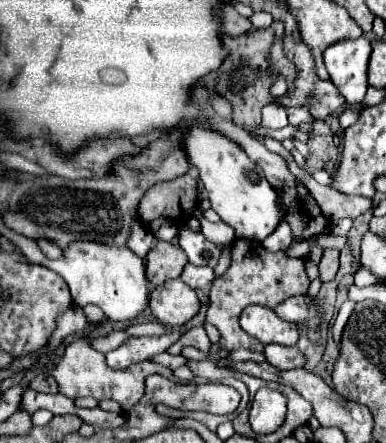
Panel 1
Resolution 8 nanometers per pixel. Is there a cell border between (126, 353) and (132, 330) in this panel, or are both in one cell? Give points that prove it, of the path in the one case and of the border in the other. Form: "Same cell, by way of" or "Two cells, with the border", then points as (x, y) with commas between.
Two cells, with the border (132, 337), (138, 338), (143, 336), (162, 336), (171, 333), (173, 329)

